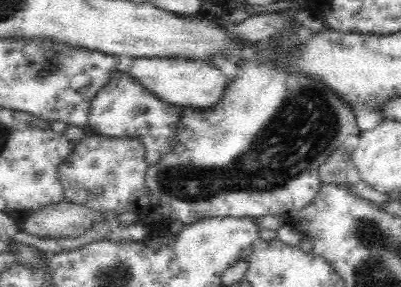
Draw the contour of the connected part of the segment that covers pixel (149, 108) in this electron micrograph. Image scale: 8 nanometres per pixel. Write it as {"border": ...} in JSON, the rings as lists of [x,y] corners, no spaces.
{"border":[[[116,73],[109,82],[97,92],[89,106],[86,130],[111,138],[138,138],[145,147],[145,160],[149,166],[159,162],[171,148],[177,124],[183,107],[161,101],[149,90],[141,88],[137,79],[129,73]]]}

